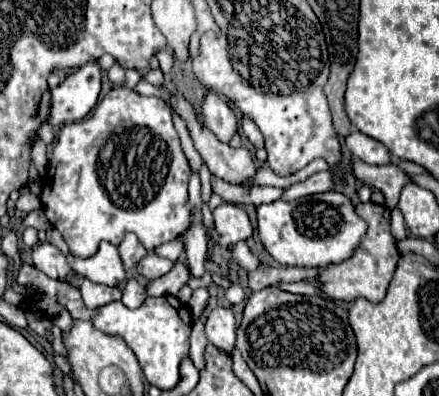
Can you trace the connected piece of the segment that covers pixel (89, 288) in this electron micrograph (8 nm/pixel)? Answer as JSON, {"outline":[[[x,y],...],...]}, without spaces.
{"outline":[[[84,279],[81,283],[81,295],[89,309],[97,309],[97,305],[105,305],[111,301],[121,300],[123,291],[119,287],[110,287],[107,285],[97,285],[88,279]]]}

